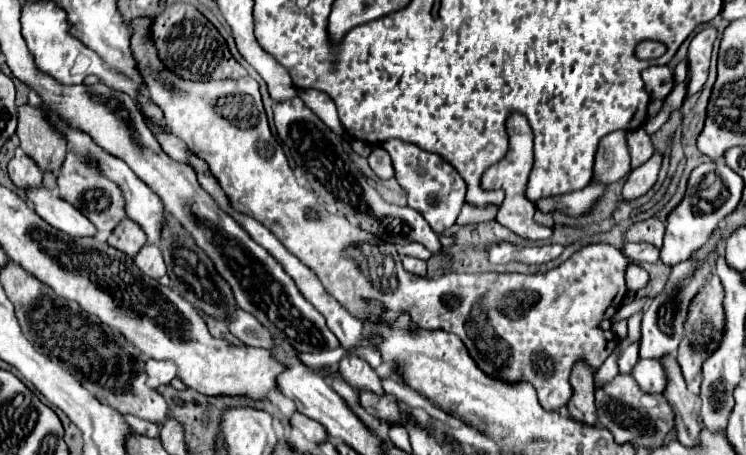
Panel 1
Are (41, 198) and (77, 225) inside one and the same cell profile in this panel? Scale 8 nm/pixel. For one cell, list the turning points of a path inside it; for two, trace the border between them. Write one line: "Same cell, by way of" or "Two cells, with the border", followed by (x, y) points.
Same cell, by way of (58, 210)

